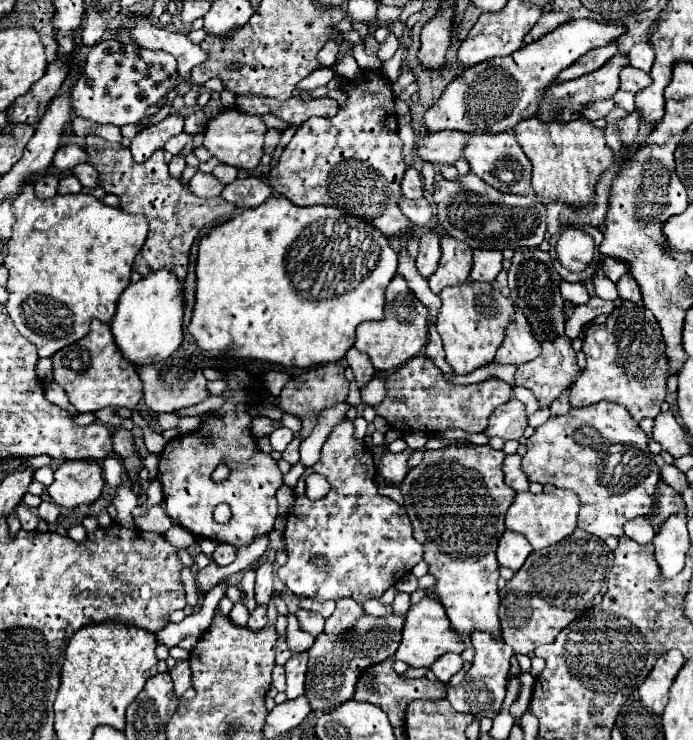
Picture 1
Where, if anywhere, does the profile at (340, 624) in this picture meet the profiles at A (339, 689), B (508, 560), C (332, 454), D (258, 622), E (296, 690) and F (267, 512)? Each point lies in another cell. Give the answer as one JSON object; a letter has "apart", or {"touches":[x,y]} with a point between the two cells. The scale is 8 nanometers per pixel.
{"A":{"touches":[343,631]},"B":"apart","C":{"touches":[348,597]},"D":"apart","E":"apart","F":"apart"}

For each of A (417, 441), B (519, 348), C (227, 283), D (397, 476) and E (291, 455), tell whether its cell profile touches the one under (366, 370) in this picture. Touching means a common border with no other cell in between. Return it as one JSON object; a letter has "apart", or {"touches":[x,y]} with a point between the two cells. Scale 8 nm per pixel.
{"A":"apart","B":"apart","C":{"touches":[346,353]},"D":"apart","E":"apart"}

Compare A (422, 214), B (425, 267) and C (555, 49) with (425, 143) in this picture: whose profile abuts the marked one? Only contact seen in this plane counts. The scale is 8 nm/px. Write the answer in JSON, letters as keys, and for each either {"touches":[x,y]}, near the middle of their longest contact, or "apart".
{"A":"apart","B":"apart","C":{"touches":[449,129]}}

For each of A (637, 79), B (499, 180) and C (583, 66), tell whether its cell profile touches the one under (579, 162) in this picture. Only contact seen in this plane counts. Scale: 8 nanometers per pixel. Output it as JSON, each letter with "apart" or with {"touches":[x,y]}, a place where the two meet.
{"A":"apart","B":{"touches":[528,159]},"C":"apart"}

